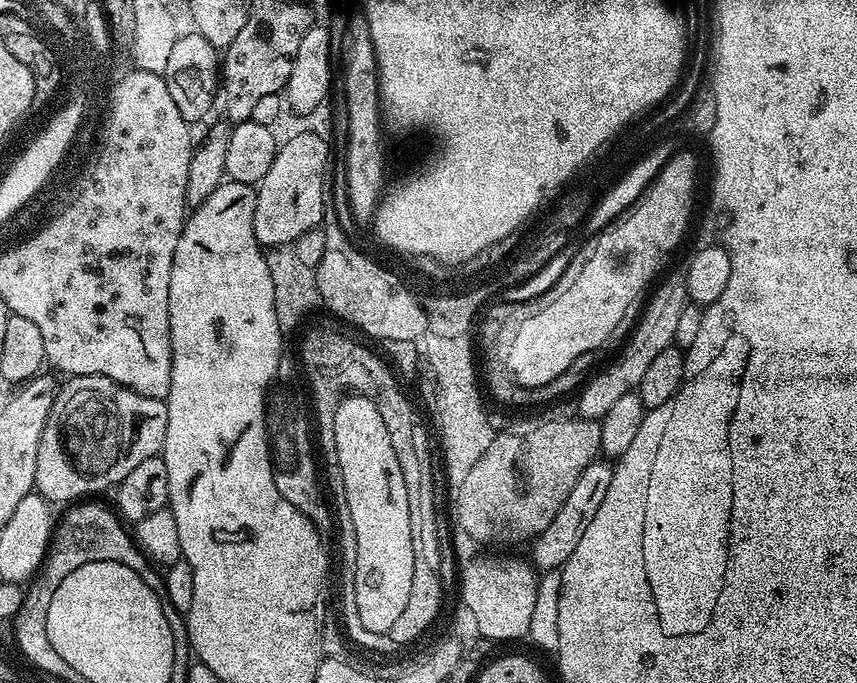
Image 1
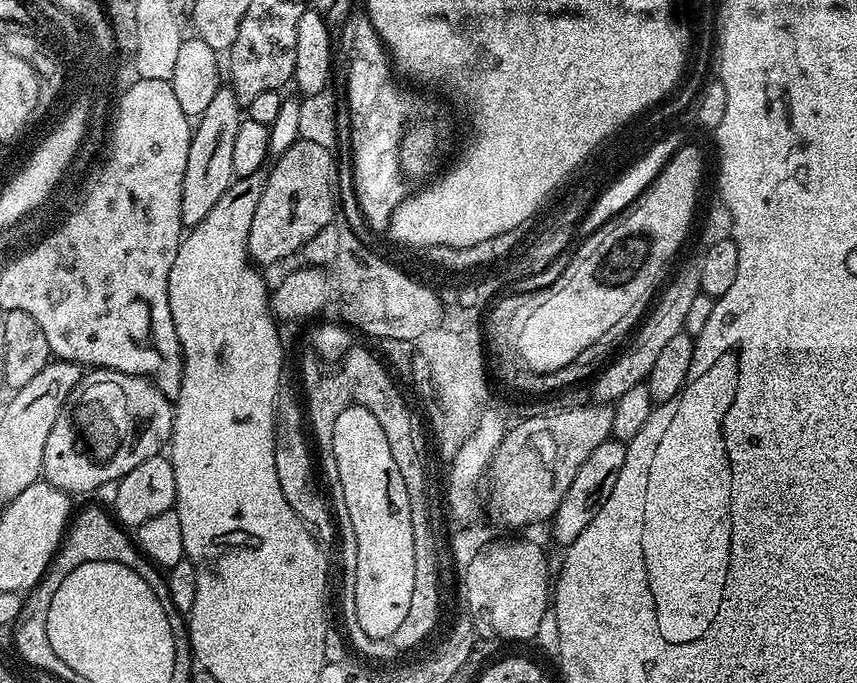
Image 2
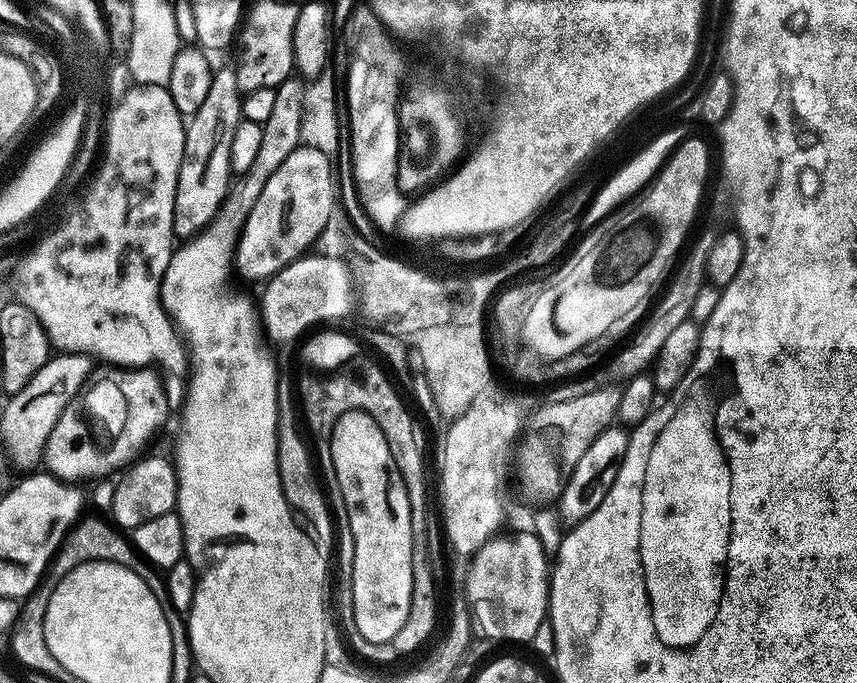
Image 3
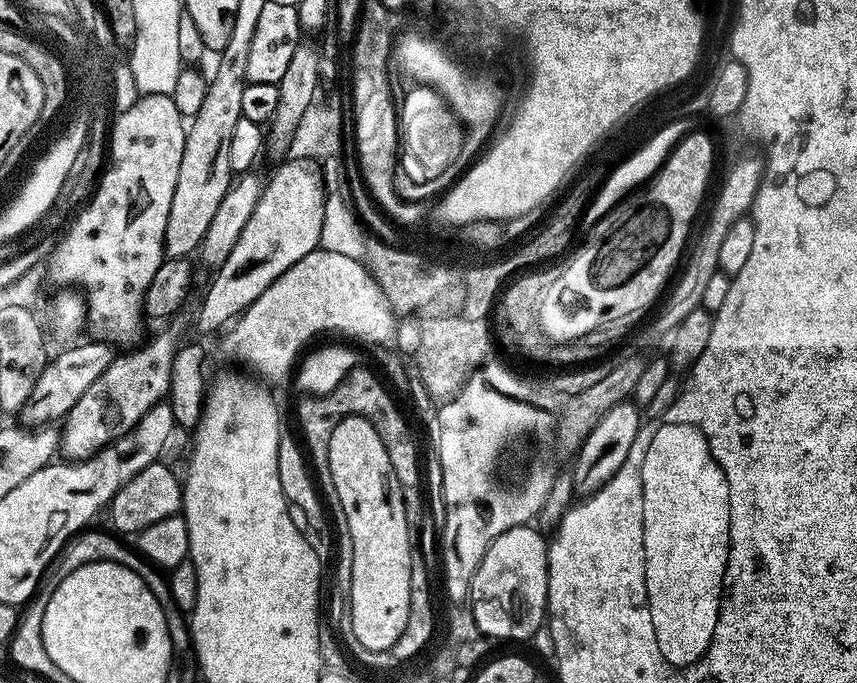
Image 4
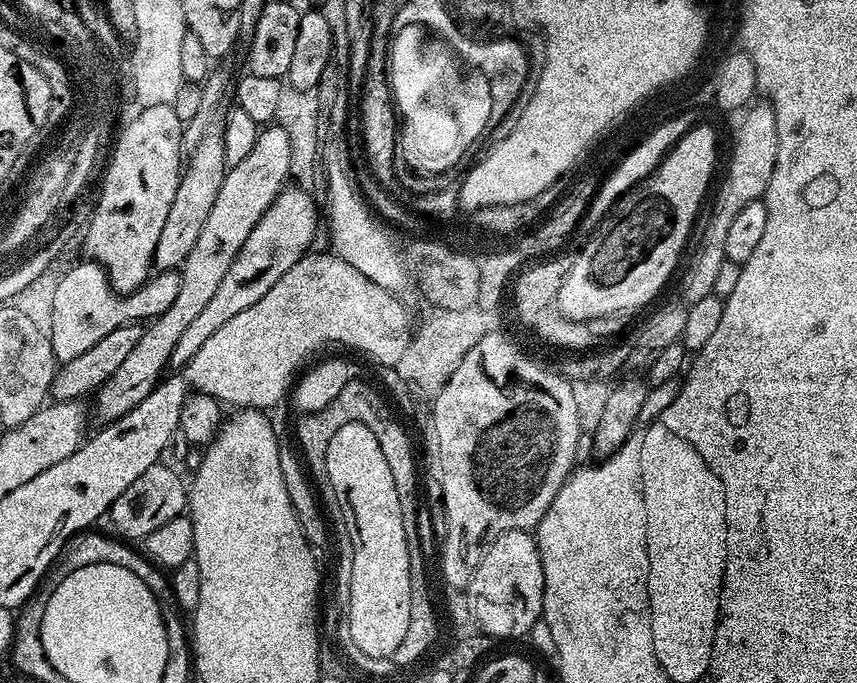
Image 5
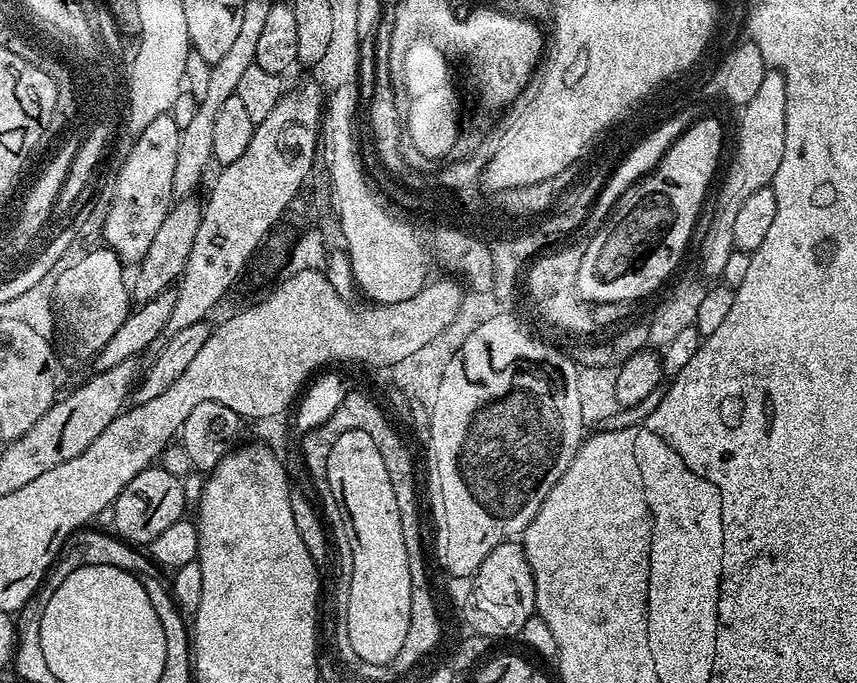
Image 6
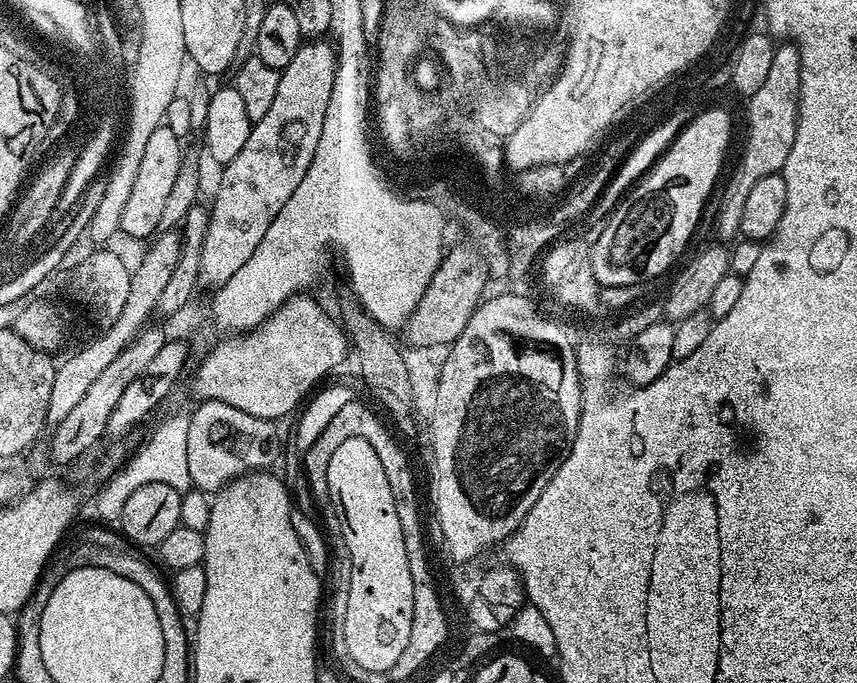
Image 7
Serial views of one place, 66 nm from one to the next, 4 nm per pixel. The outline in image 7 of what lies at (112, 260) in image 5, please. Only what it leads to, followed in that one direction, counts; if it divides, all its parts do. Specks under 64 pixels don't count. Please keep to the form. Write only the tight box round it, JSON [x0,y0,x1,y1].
[120,126,182,240]

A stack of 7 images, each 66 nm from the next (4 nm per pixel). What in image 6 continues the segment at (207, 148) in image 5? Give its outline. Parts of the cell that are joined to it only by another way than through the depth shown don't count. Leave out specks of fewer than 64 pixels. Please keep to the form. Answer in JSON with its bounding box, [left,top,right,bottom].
[130,198,203,305]

